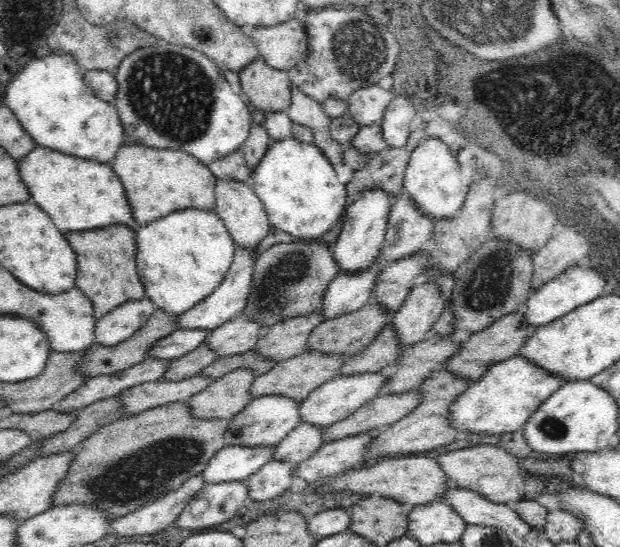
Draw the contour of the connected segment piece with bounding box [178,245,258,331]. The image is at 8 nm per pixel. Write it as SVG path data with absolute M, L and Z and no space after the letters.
M237 245L232 266L230 266L230 270L226 273L220 286L216 287L216 290L213 290L212 294L208 295L208 298L205 298L202 302L184 312L184 314L178 315L178 328L212 331L242 313L246 302L248 302L248 294L250 294L252 284L252 272L254 272L254 262L256 262L257 256L258 254L254 252L254 249Z

